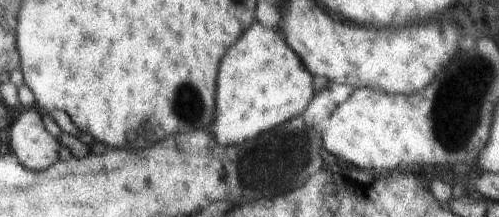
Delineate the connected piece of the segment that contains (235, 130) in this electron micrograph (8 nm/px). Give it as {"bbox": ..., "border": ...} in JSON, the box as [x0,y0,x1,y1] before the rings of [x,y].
{"bbox":[210,21,314,146],"border":[[[255,21],[221,61],[217,107],[210,132],[222,146],[252,140],[292,117],[301,116],[314,96],[312,73],[287,45],[279,29],[267,28]]]}

